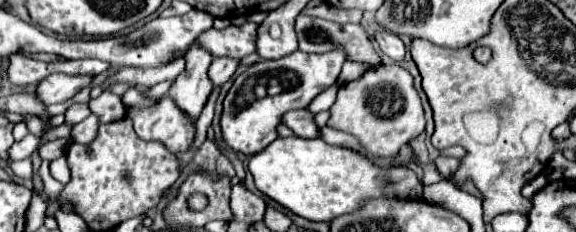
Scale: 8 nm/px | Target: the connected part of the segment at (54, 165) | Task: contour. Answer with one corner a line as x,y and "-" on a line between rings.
64,156
54,160
54,162
50,162
50,174
52,174
52,178
56,178
62,184
70,182
70,170
68,170
68,164
66,164

